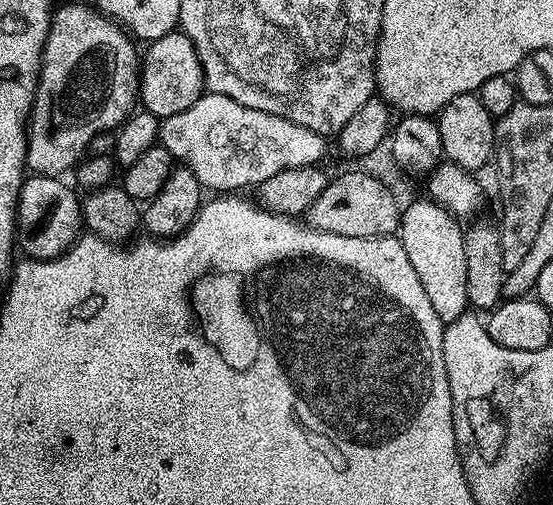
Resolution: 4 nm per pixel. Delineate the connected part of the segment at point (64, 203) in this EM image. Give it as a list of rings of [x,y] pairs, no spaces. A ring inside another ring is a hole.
[[[47,174],[25,177],[16,201],[16,228],[19,249],[24,249],[29,259],[45,262],[56,258],[67,252],[80,237],[82,198],[71,185],[69,186],[59,177]]]

